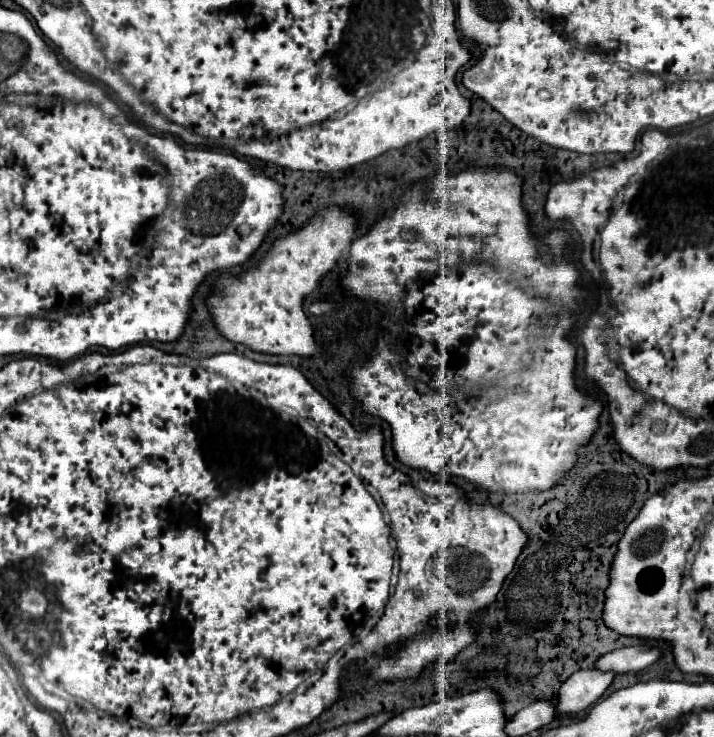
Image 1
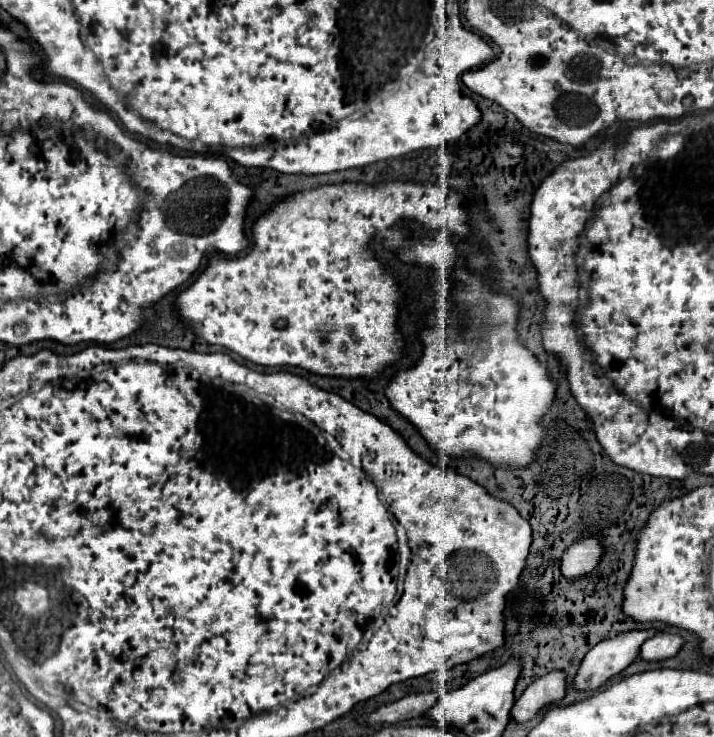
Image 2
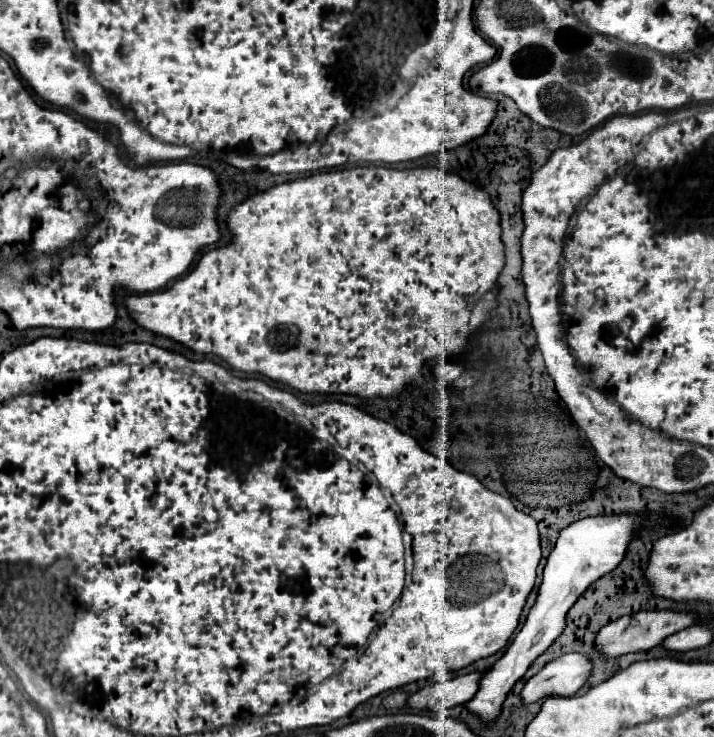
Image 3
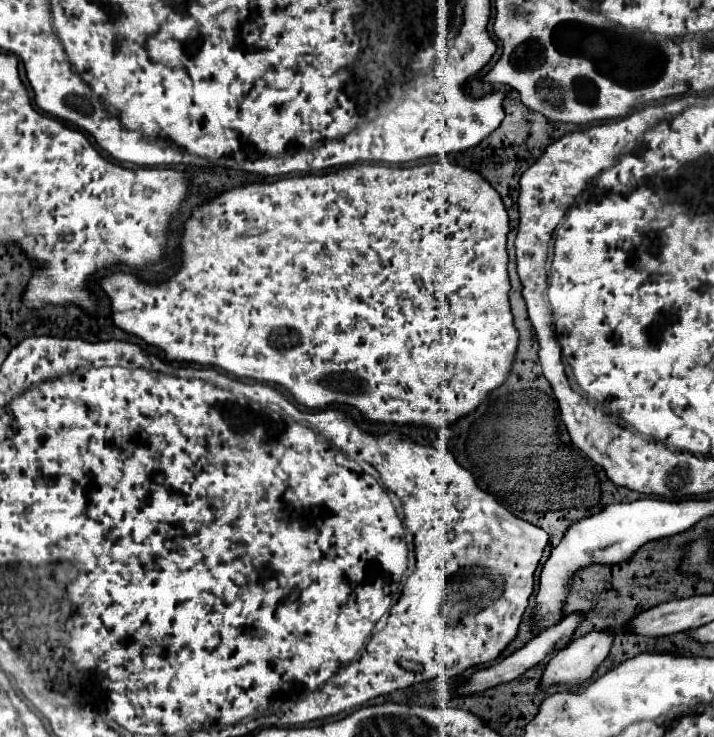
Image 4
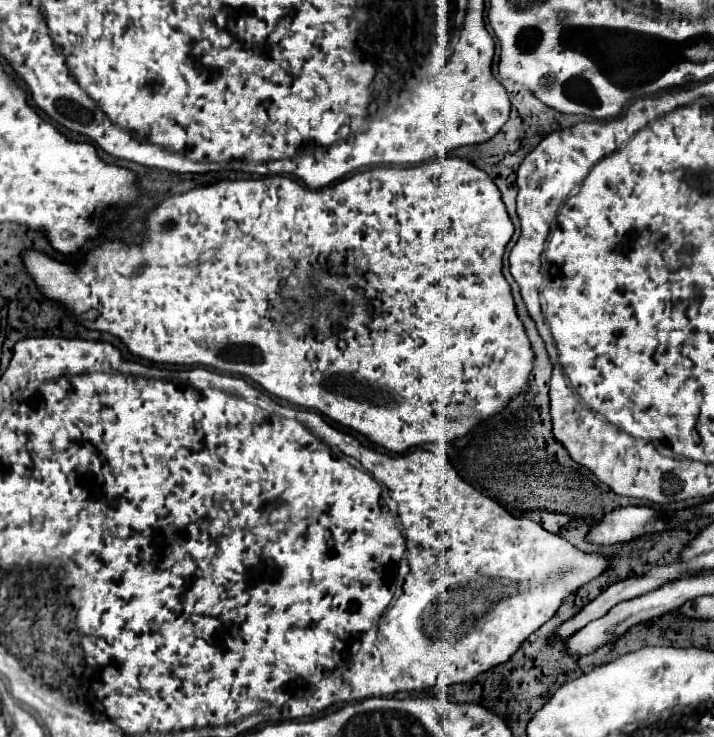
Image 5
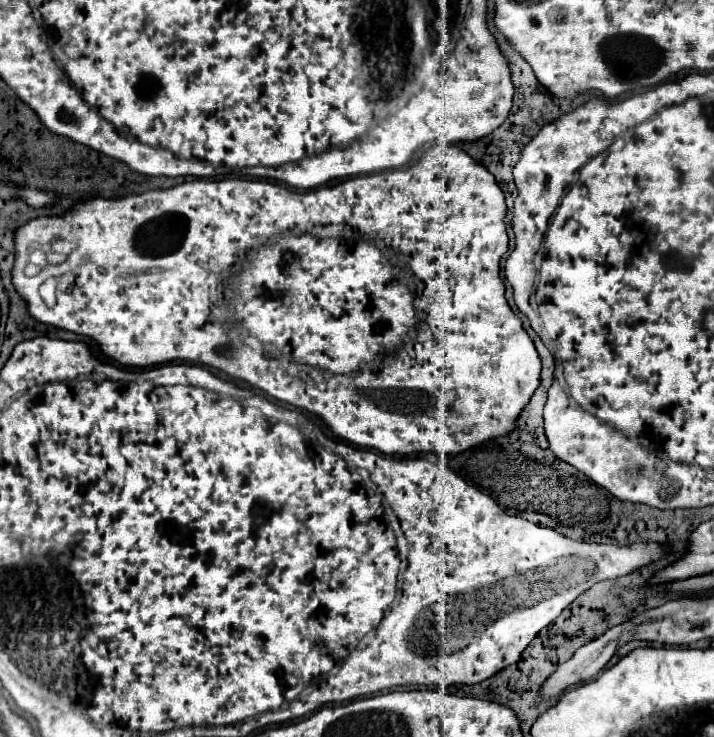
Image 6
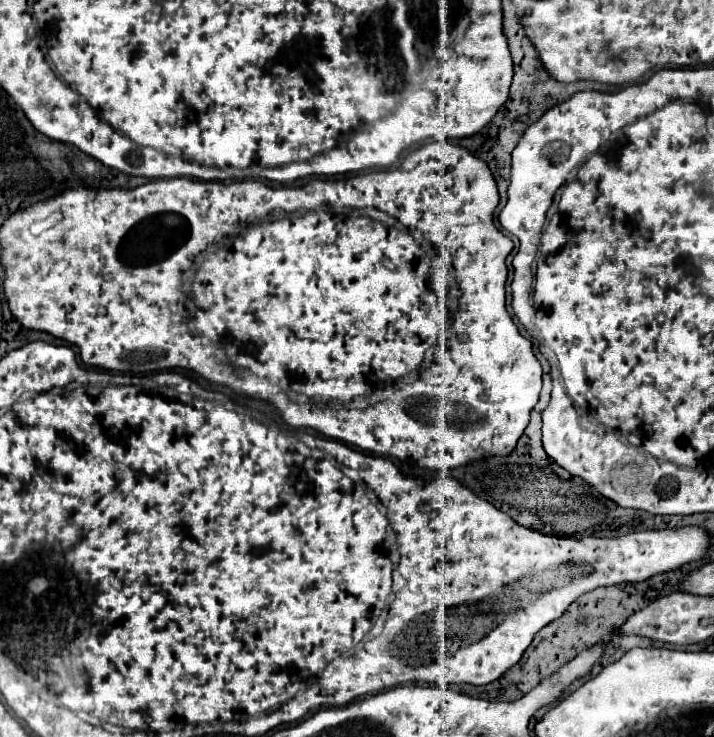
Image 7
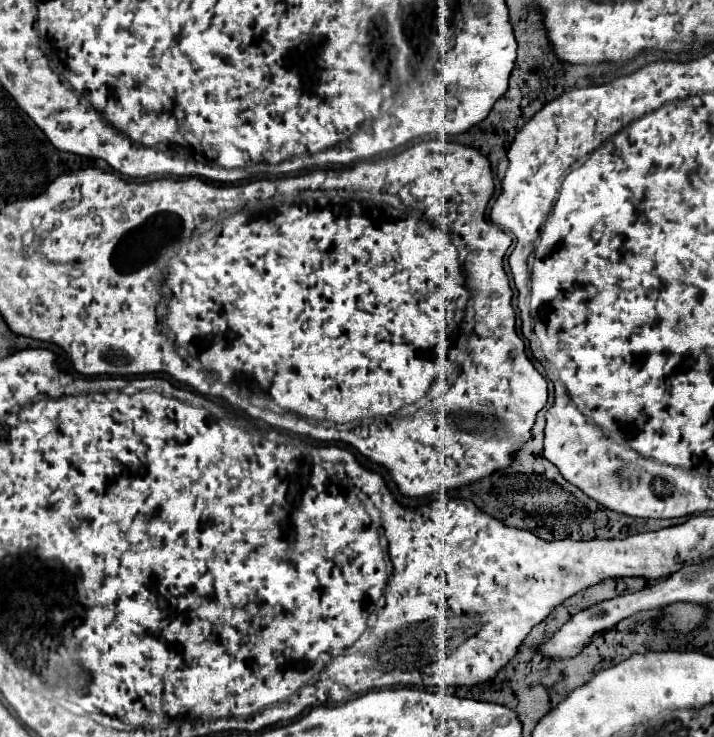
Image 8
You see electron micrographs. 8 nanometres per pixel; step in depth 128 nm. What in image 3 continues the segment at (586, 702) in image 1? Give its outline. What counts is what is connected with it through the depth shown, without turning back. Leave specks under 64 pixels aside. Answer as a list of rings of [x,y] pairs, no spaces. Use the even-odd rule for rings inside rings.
[[[652,610],[652,612],[638,612],[636,616],[624,616],[608,626],[604,626],[594,642],[594,650],[604,658],[618,658],[632,652],[646,652],[654,646],[658,646],[660,640],[668,638],[674,632],[680,632],[696,622],[694,614],[684,612],[672,612],[672,610]]]

